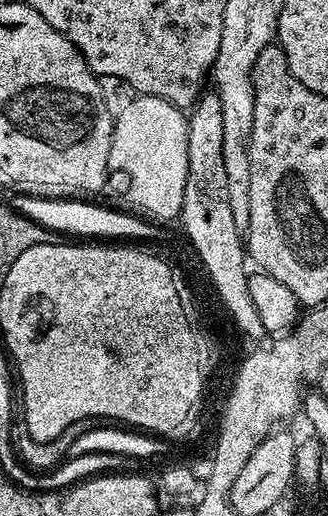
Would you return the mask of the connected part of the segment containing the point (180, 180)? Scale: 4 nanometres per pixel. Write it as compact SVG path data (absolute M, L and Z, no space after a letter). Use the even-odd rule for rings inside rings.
M141 95L132 98L133 101L114 117L106 193L117 201L115 202L117 206L140 215L147 215L153 222L161 223L160 221L168 221L171 217L172 220L179 218L182 195L186 191L188 118L180 107L172 105L164 98Z

